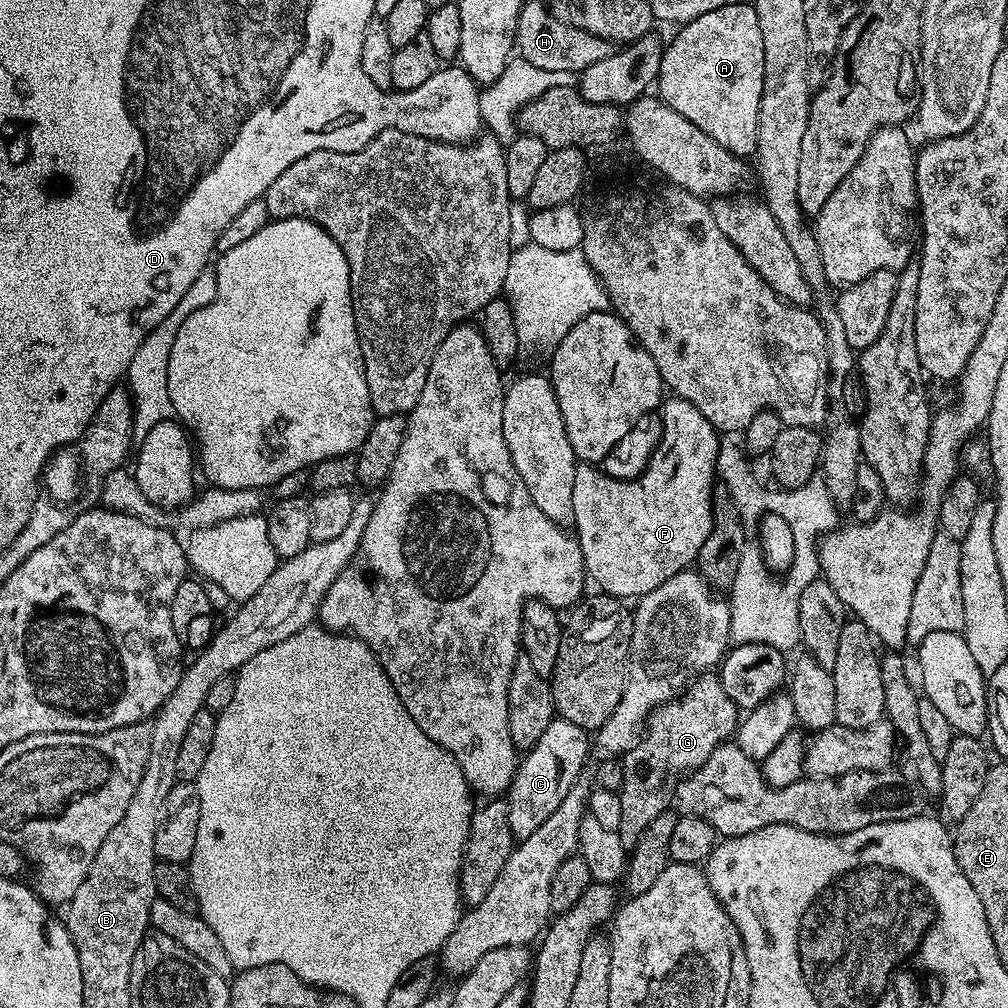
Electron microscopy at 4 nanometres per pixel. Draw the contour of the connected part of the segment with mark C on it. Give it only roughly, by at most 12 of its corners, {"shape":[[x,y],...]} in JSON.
{"shape":[[553,718],[506,793],[516,842],[585,771],[590,736]]}

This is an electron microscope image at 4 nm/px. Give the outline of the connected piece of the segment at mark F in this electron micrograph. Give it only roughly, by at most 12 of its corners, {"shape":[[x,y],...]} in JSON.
{"shape":[[690,402],[635,480],[574,470],[574,535],[625,602],[700,559],[720,436]]}

